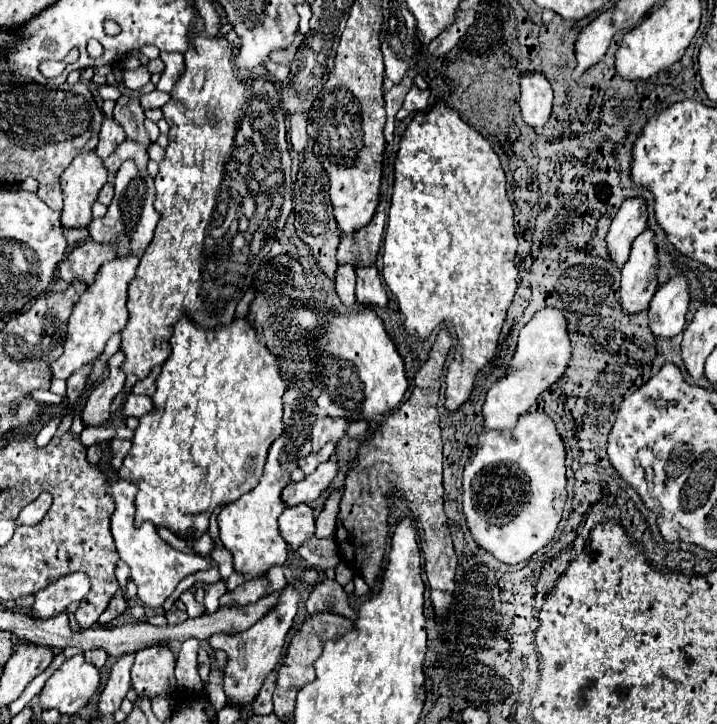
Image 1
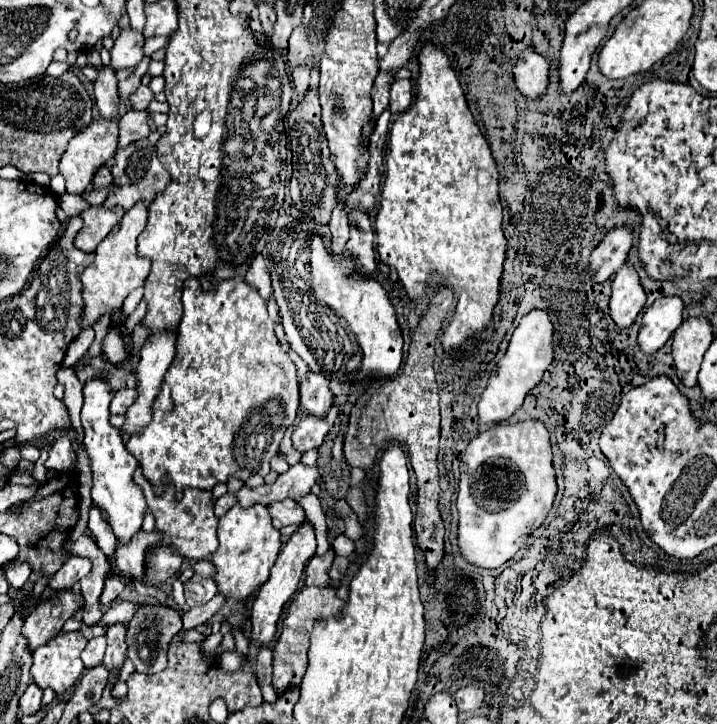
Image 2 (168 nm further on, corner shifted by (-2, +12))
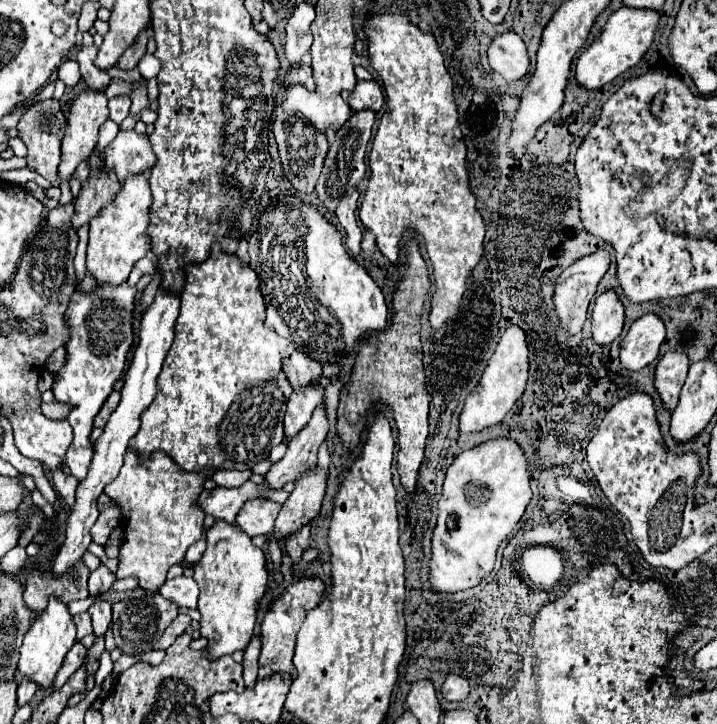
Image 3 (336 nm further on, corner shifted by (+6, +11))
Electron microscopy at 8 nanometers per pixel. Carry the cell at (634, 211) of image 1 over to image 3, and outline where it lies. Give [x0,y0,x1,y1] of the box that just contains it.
[554,249,610,335]

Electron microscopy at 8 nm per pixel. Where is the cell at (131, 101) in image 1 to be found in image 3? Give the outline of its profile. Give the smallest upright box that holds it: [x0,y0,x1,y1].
[116,33,146,71]

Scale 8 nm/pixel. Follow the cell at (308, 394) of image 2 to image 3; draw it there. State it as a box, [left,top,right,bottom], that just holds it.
[284,351,322,389]

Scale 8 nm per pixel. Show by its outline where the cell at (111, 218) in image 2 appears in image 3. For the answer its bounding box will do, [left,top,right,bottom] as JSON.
[72,151,120,231]

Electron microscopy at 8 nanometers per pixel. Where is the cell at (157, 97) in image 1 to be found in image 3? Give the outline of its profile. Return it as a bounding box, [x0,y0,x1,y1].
[108,95,132,125]

